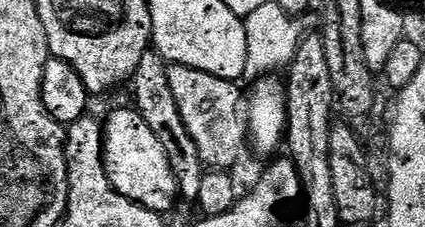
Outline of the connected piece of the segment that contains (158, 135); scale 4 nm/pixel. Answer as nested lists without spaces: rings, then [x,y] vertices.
[[[150,51],[139,59],[139,67],[131,79],[133,85],[133,101],[138,113],[155,131],[155,139],[163,143],[163,151],[167,151],[169,162],[179,182],[179,189],[190,199],[196,198],[201,182],[203,166],[197,155],[195,139],[191,139],[191,131],[183,123],[183,115],[179,115],[179,105],[175,103],[175,91],[171,91],[171,79],[169,78],[169,65],[156,51]]]

